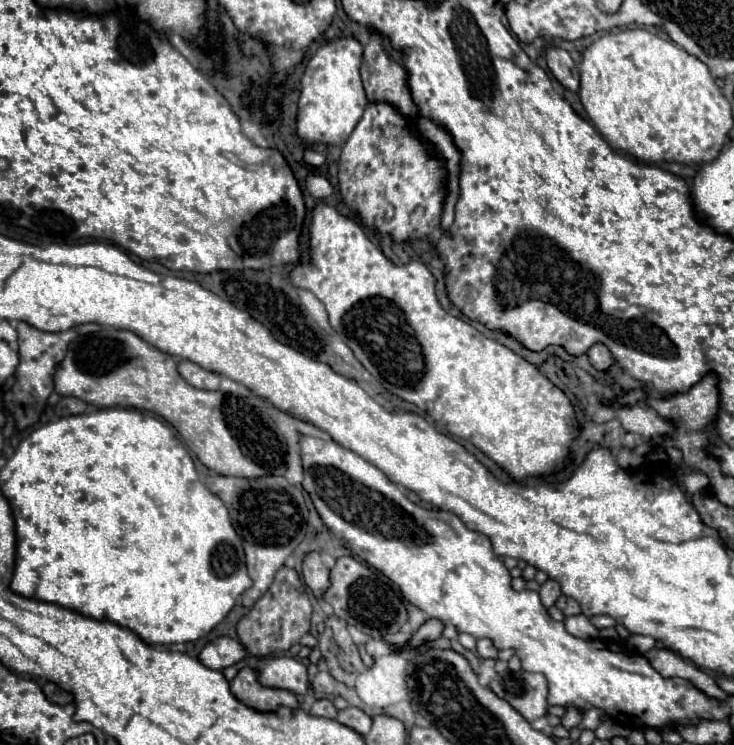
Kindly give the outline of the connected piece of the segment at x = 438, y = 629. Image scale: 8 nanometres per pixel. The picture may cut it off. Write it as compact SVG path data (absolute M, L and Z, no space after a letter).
M428 619L424 625L418 627L418 631L412 635L410 643L406 645L408 649L412 647L420 647L422 643L428 643L428 641L434 641L442 635L442 629L444 629L444 623L438 621L438 619Z

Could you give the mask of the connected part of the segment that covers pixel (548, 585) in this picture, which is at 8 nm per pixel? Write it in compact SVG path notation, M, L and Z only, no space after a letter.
M548 579L548 581L540 587L538 593L540 593L540 601L542 601L544 607L552 607L552 605L556 603L556 599L562 595L560 585L558 585L556 581L552 581L552 579Z

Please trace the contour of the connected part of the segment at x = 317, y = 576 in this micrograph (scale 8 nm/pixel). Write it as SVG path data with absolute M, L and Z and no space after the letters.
M310 551L306 557L304 557L304 563L302 563L302 575L304 575L304 581L306 585L314 591L314 595L320 599L322 591L328 587L328 569L324 567L324 563L320 561L320 553L318 551Z

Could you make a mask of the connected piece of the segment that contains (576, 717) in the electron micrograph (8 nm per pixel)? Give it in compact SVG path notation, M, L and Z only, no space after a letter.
M568 707L568 713L562 717L562 725L566 729L572 729L576 725L579 725L580 721L582 721L582 715L578 713L578 709L576 707Z

